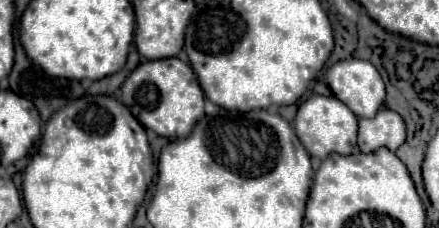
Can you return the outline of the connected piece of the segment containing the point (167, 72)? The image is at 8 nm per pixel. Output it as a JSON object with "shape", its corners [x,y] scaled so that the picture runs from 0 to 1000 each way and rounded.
{"shape":[[[408,250],[326,268],[276,373],[280,452],[335,566],[349,566],[358,592],[380,610],[421,610],[444,539],[462,513],[467,417],[440,303]]]}

